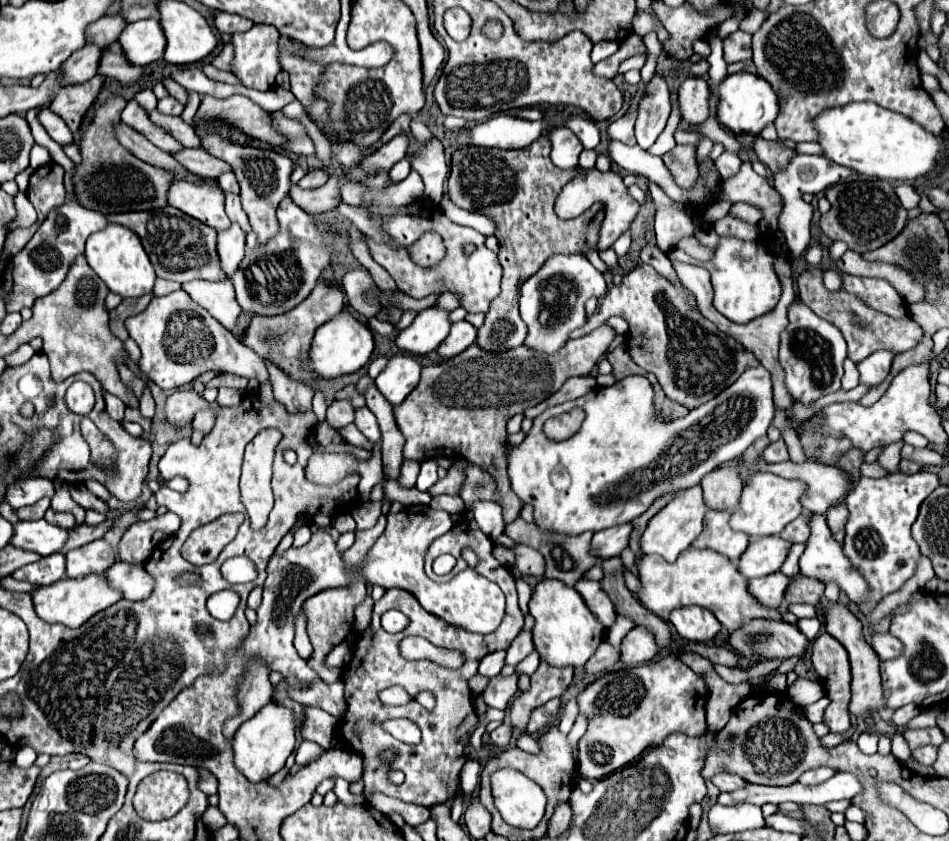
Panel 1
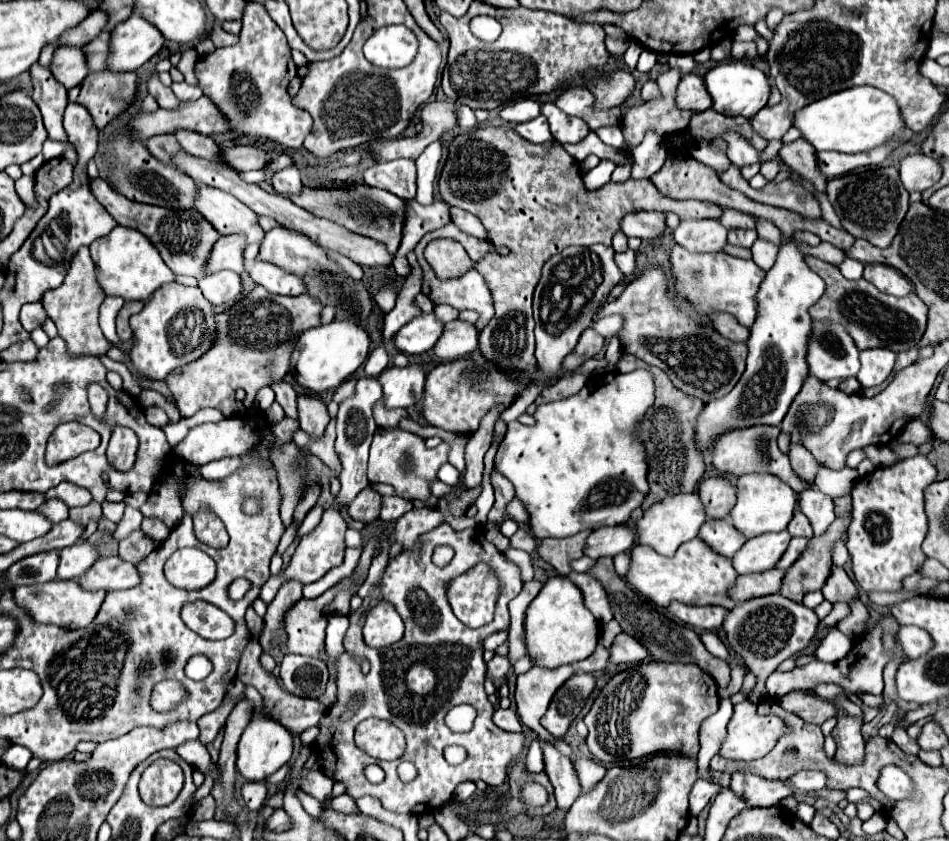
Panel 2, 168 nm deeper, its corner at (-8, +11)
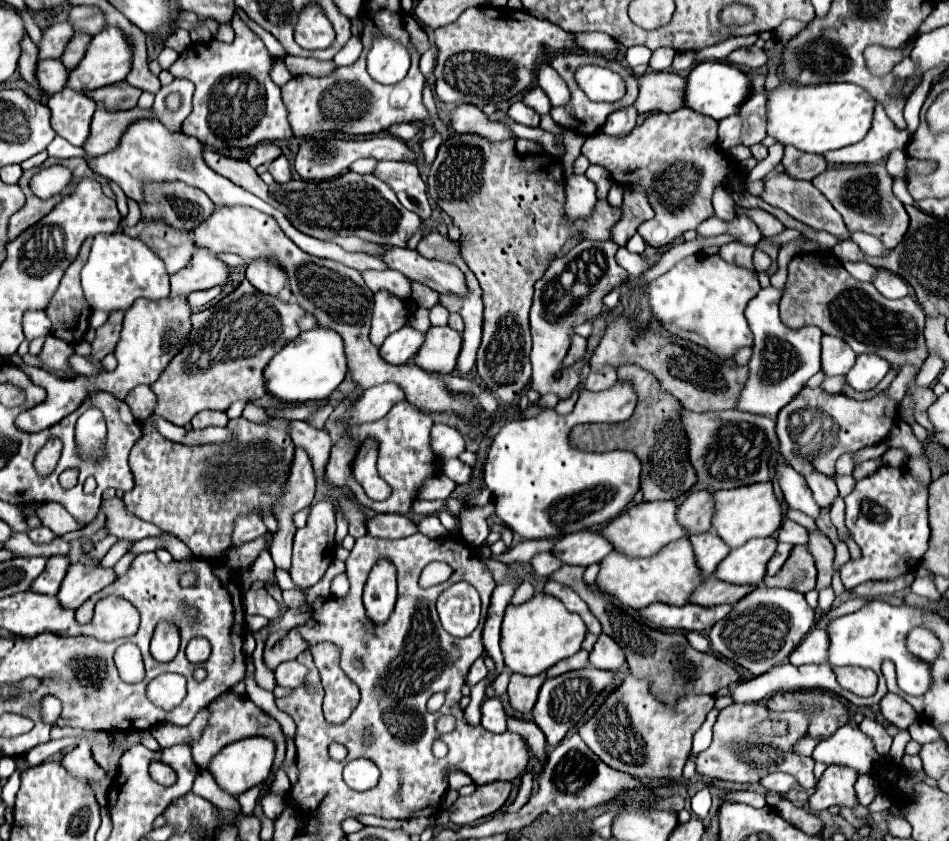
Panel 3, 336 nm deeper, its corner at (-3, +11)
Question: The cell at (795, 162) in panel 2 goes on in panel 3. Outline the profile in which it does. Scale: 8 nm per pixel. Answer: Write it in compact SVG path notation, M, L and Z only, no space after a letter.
M785 148L783 166L785 172L789 172L793 178L799 180L813 180L827 168L827 162L823 155L799 152L797 148Z

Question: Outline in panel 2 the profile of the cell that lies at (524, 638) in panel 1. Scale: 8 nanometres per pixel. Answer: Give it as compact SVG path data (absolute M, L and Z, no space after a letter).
M494 656L494 658L486 664L486 668L488 668L488 672L486 672L488 678L492 678L492 680L500 680L500 678L504 678L504 676L508 674L508 670L510 670L510 662L508 662L506 656Z

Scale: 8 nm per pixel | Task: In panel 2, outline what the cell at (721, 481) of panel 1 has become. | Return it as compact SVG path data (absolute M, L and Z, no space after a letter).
M712 476L706 478L698 486L700 500L706 510L706 518L728 518L730 510L736 504L736 490L734 482L726 476Z

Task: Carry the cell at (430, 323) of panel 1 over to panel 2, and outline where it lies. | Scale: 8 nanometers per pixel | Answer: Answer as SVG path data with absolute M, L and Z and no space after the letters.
M422 314L396 332L394 348L406 356L428 352L438 342L442 328L442 322L438 322L434 314Z

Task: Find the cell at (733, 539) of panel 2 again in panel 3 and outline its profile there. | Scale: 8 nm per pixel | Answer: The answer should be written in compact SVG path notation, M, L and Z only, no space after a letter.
M715 530L689 536L689 540L693 544L697 564L705 576L711 576L715 572L715 568L719 566L719 562L725 560L725 556L729 556L729 552L731 552L731 548L727 548L727 544L723 544L723 540L719 540Z

